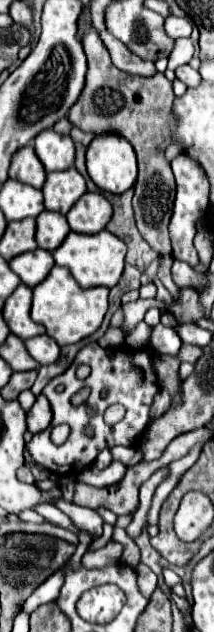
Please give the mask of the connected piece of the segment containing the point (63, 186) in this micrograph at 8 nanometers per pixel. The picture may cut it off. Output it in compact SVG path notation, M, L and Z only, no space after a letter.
M70 168L66 172L50 172L42 192L46 210L66 214L86 192L86 180L82 178L82 174L78 174L76 168Z

